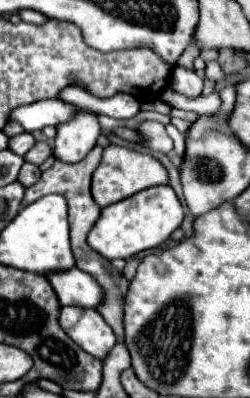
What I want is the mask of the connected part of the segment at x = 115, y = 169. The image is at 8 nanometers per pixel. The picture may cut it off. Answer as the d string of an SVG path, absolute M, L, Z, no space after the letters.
M107 146L103 150L101 164L93 174L91 192L99 206L109 206L109 204L129 198L149 186L159 186L159 184L169 184L169 176L167 176L165 166L157 158L153 158L151 154L141 154L131 148L123 148L123 146Z

